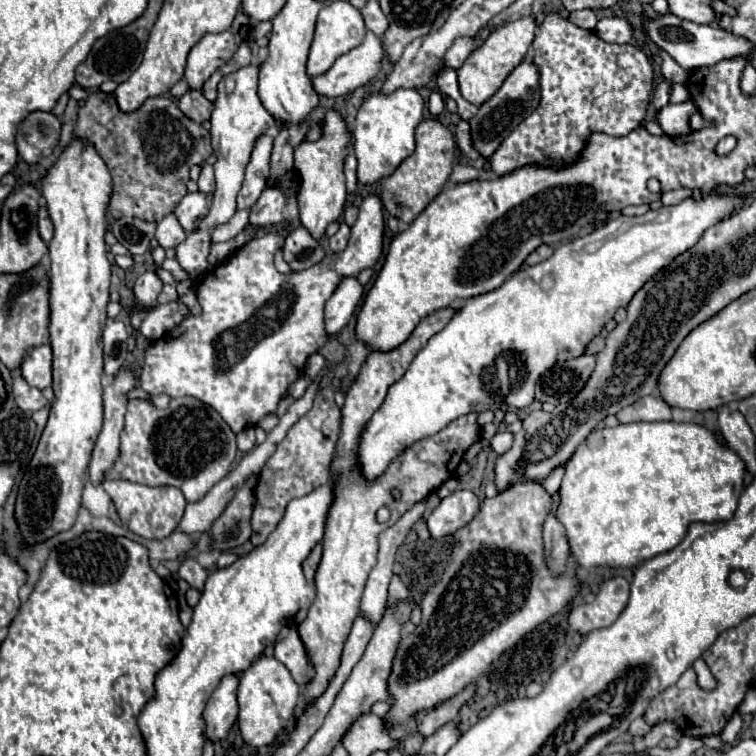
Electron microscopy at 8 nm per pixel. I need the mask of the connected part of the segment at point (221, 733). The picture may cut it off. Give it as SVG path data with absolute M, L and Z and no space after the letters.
M237 676L223 678L223 682L213 692L203 710L205 720L203 736L213 744L223 740L237 720L237 684L239 684Z

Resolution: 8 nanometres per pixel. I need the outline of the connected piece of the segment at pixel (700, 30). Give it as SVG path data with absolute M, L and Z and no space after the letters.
M665 14L665 16L659 16L655 20L649 20L647 32L649 32L651 40L659 48L669 52L673 56L673 60L679 66L683 66L687 72L693 72L697 68L707 68L707 66L713 66L721 60L733 60L733 58L745 58L749 62L749 58L753 54L753 44L747 38L731 34L719 26L695 24L689 20L681 20L675 14Z

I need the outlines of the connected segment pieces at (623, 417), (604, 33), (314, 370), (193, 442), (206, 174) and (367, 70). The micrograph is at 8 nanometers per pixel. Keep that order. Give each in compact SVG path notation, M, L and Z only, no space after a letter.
M647 396L647 398L639 398L639 402L623 408L617 414L617 418L621 424L671 420L671 406L659 396Z
M621 16L601 18L597 22L595 32L605 42L619 42L619 44L627 44L631 40L631 36L633 36L633 28L631 28L629 20L627 18L621 18Z
M317 352L317 354L311 354L311 356L309 356L309 360L307 360L305 374L307 374L307 376L311 376L311 378L315 378L323 368L325 368L325 358L323 358L319 352Z
M175 398L165 410L151 406L147 400L129 400L119 458L105 472L105 478L121 478L145 486L175 486L185 494L187 502L197 502L225 478L235 454L235 432L211 406L197 398Z
M203 164L197 184L199 184L201 192L215 192L215 178L213 178L213 166L211 164Z
M367 32L363 44L337 58L331 70L311 80L313 88L317 94L331 98L351 94L355 88L367 84L379 72L381 60L383 42L375 34Z

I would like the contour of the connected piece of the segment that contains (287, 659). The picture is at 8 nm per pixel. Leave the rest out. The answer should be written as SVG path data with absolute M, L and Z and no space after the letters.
M283 626L279 632L279 638L275 642L275 658L279 658L289 668L293 680L299 686L305 686L311 680L313 670L309 668L305 648L295 626Z

